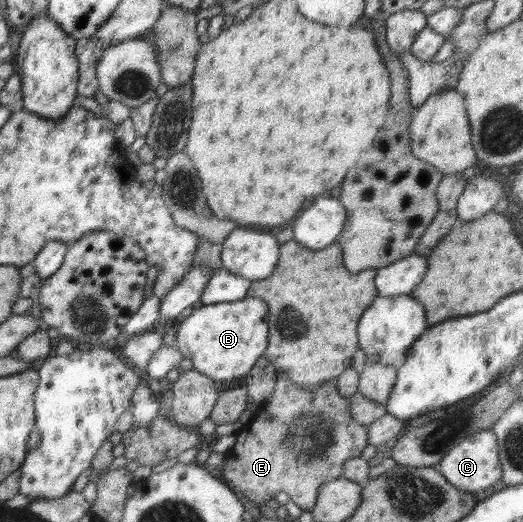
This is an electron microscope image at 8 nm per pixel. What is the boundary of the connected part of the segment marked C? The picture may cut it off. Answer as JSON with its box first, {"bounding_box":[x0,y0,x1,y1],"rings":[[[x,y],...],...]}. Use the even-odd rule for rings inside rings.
{"bounding_box":[436,429,503,493],"rings":[[[485,429],[469,435],[448,451],[440,463],[437,463],[436,469],[448,480],[448,483],[465,492],[474,493],[494,485],[496,481],[500,481],[503,474],[495,433],[491,429]]]}

